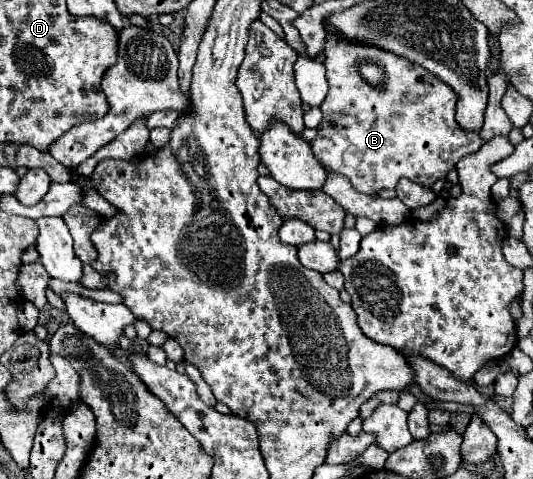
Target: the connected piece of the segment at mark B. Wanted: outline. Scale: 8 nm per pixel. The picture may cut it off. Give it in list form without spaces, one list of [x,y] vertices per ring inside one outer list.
[[[333,29],[325,39],[323,65],[327,69],[329,93],[321,103],[323,119],[311,147],[327,169],[349,177],[355,189],[377,195],[379,189],[395,189],[401,177],[431,187],[435,181],[445,179],[461,157],[475,153],[483,145],[479,135],[461,131],[455,125],[457,93],[421,65],[413,65],[409,59],[397,57],[397,53],[349,41]]]

